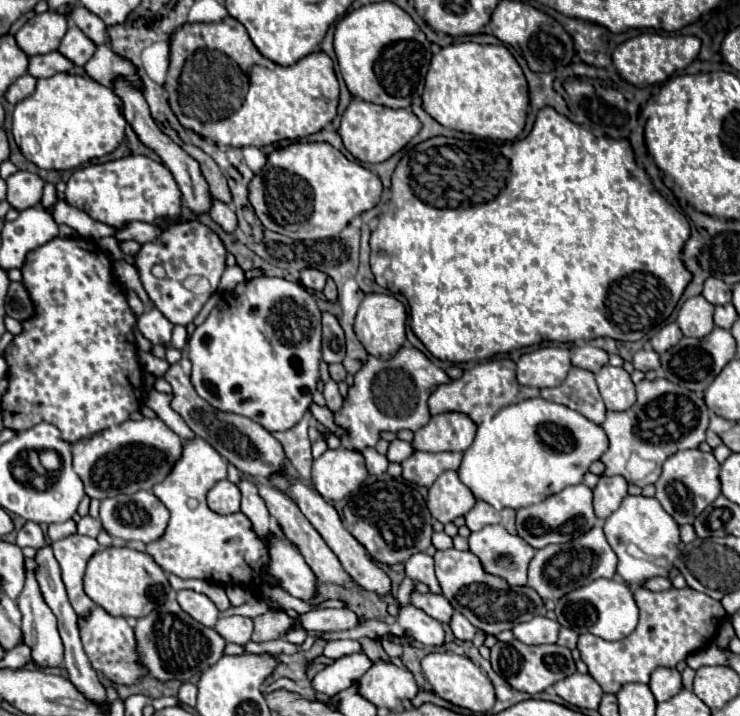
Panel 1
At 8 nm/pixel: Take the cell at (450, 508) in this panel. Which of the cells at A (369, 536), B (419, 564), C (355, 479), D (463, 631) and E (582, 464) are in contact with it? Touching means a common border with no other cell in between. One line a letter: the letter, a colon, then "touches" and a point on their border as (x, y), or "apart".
A: touches (428, 509)
B: apart
C: apart
D: apart
E: touches (465, 484)

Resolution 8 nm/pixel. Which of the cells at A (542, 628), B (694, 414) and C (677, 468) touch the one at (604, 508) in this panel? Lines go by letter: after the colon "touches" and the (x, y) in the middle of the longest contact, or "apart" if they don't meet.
A: apart
B: touches (617, 475)
C: apart

